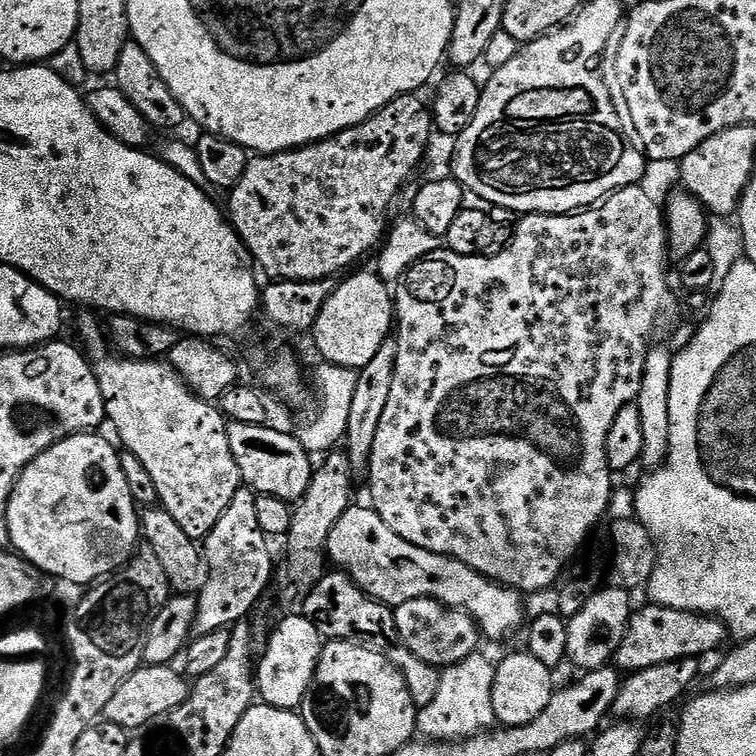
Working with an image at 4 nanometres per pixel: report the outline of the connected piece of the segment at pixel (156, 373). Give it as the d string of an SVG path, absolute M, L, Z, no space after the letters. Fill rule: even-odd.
M94 317L81 318L80 336L88 343L87 351L94 361L98 386L102 390L104 414L107 423L112 423L116 431L115 439L121 445L124 443L123 447L132 452L134 458L139 458L142 466L146 466L150 478L154 478L154 486L158 486L159 503L178 522L178 526L182 526L192 540L203 541L210 530L214 530L218 518L222 518L226 506L230 506L236 491L242 487L238 462L234 462L234 454L230 450L229 421L215 403L197 396L163 359L129 360L116 354L108 356L105 329Z

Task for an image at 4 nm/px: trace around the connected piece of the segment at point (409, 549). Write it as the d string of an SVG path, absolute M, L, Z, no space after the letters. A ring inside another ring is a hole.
M348 507L346 514L334 522L326 556L369 596L389 606L411 600L436 600L472 617L481 633L492 640L504 640L514 635L520 627L520 631L525 627L524 604L520 601L523 599L516 589L497 584L495 580L488 579L454 558L422 550L406 542L406 538L398 538L398 534L394 534L394 530L382 522L375 508L356 507Z

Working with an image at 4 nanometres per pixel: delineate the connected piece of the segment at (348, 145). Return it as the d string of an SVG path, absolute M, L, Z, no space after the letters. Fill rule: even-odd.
M416 94L407 96L399 96L394 98L386 106L382 106L382 110L378 110L370 118L366 118L366 122L362 122L358 126L350 126L350 130L342 130L338 134L334 134L330 138L320 140L316 144L307 144L301 148L291 148L289 152L275 152L269 156L259 154L253 155L248 161L246 170L242 174L242 178L238 178L238 182L227 193L228 208L226 204L226 212L230 217L230 223L236 229L236 233L240 235L240 240L251 259L258 265L259 271L266 275L272 276L273 281L278 280L327 280L335 277L335 272L343 273L345 270L351 269L355 260L360 260L372 247L375 249L377 245L385 239L386 229L389 227L388 211L392 208L392 203L396 200L396 195L400 192L400 187L407 182L412 176L412 171L416 167L421 167L422 161L425 159L428 139L434 131L432 123L432 114L427 103L420 101L421 97Z

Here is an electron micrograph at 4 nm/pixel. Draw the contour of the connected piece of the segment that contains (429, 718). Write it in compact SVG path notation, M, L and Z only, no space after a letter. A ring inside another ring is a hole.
M477 650L462 662L441 671L442 683L438 686L437 697L430 702L430 706L419 709L416 714L416 730L421 737L429 740L464 740L497 727L492 701L496 664L488 661L482 652Z

